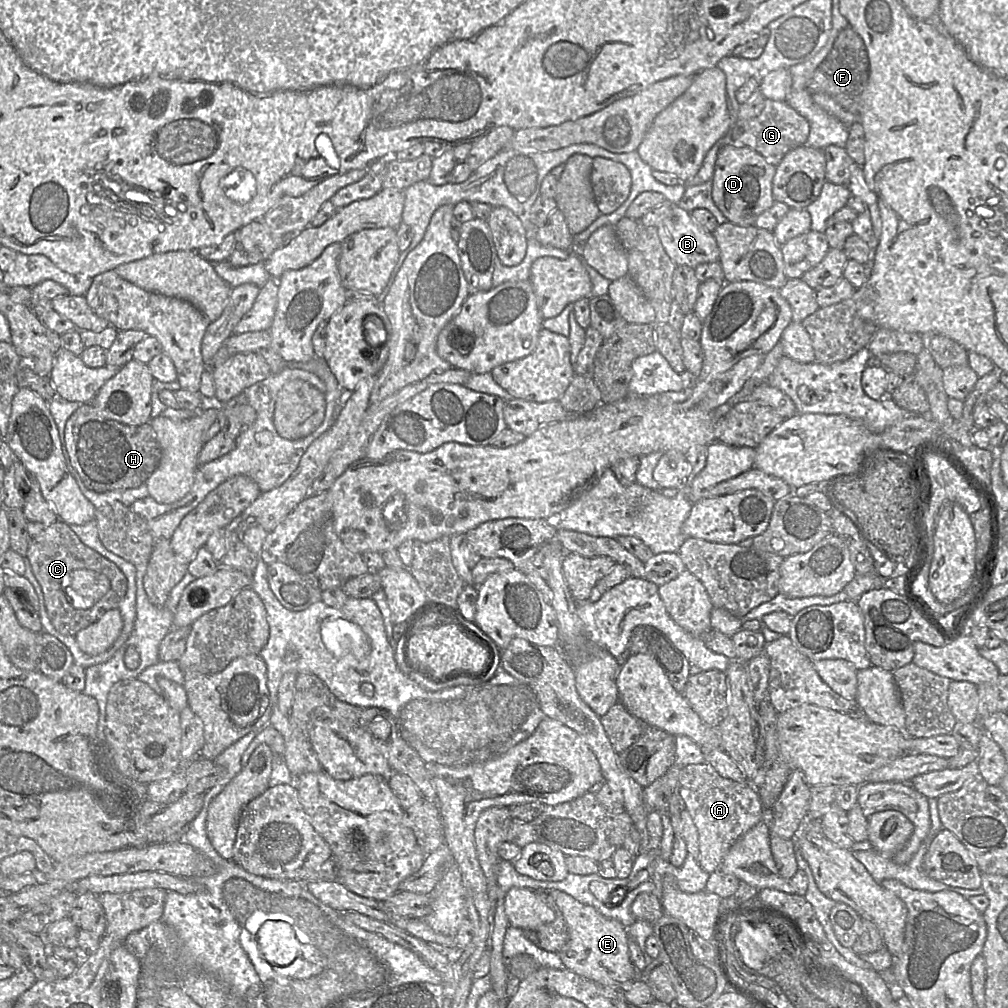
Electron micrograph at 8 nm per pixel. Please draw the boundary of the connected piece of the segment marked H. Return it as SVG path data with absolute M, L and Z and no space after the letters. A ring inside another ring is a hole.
M84 404L67 420L63 448L85 487L97 493L139 487L155 472L162 458L161 445L150 423L125 425L106 418L93 404Z

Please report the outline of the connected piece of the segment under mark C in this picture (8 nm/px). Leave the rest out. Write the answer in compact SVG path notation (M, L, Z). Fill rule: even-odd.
M63 521L51 524L29 522L27 526L29 548L26 561L42 587L48 617L55 629L63 635L73 636L98 621L107 611L118 609L128 589L127 578L120 568L97 551L85 545L71 526ZM82 570L93 570L106 575L111 589L95 603L86 603L78 596L77 580Z

